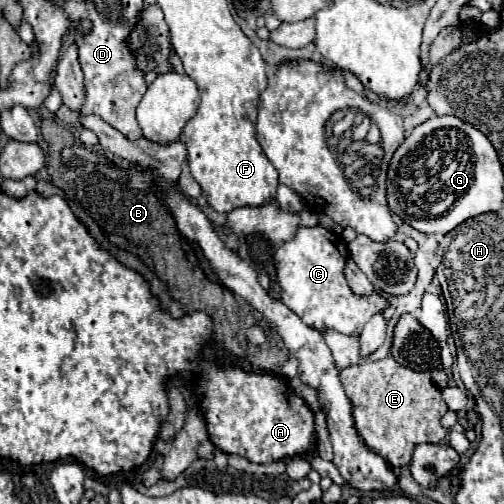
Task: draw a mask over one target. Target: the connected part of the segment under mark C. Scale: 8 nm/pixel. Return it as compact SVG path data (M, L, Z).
M323 226L299 228L293 240L275 250L273 260L281 302L293 310L307 326L319 332L331 328L347 336L359 336L365 322L389 306L389 300L377 292L369 294L367 298L353 294L343 274L347 262L347 244L339 234Z

